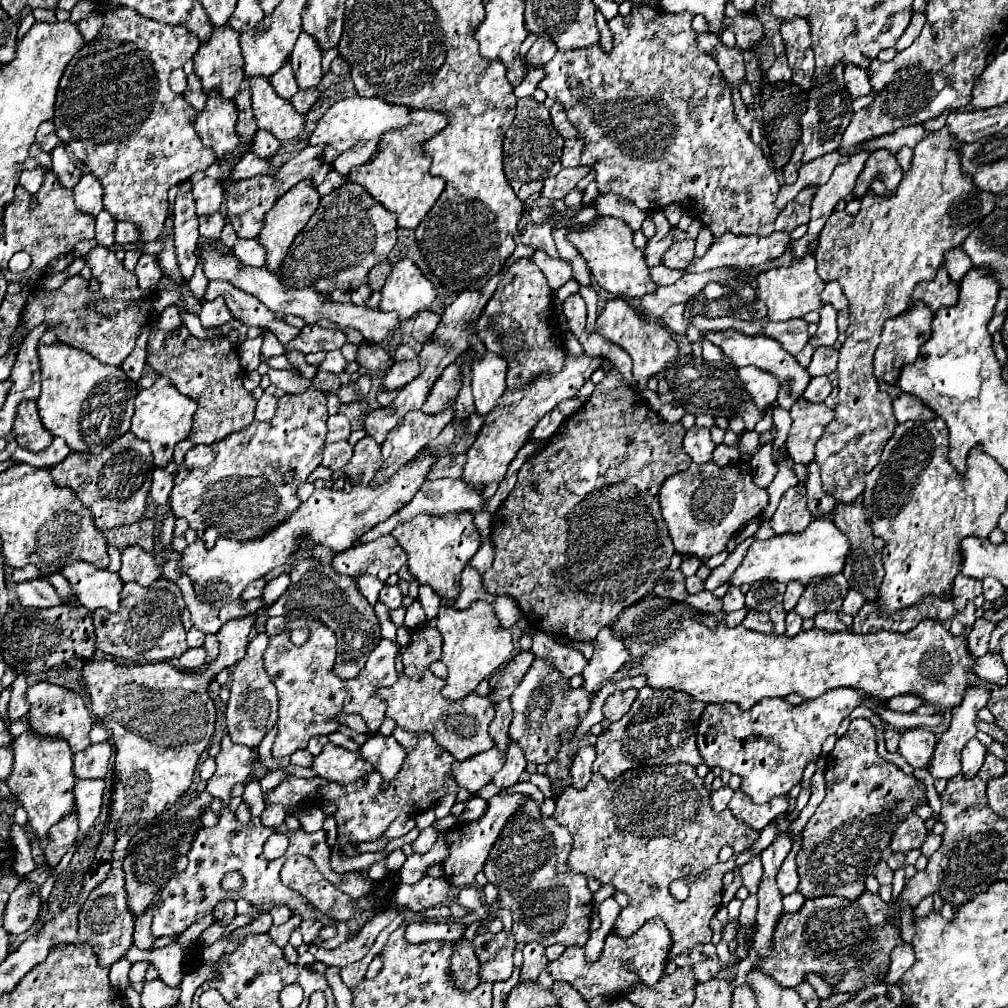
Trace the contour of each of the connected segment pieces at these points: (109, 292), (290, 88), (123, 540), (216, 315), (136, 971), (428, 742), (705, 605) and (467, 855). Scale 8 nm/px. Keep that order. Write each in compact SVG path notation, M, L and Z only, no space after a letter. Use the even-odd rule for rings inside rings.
M103 246L93 248L85 256L85 262L91 268L93 278L99 280L101 290L97 294L93 294L89 290L89 282L85 282L81 276L73 276L59 290L33 292L29 296L27 306L23 310L23 316L21 316L23 330L15 330L15 334L11 336L13 346L21 344L21 338L31 328L47 322L49 330L55 332L61 342L67 342L69 346L75 346L81 350L87 350L89 354L99 358L103 364L119 366L131 354L131 350L135 348L135 342L139 338L141 328L145 324L149 324L149 320L151 320L155 292L141 290L137 286L135 274L127 272L123 262L117 260L115 252L109 248L103 248ZM87 300L93 300L93 304L87 306L85 304Z
M289 62L271 76L271 84L273 84L275 92L277 92L283 100L291 100L291 96L295 96L295 92L299 90Z
M145 518L145 520L139 520L135 524L107 530L105 536L107 536L107 542L119 550L123 550L127 546L141 546L145 552L153 552L155 528L153 528L153 520Z
M215 298L215 300L211 300L211 302L207 302L207 300L203 300L201 302L203 306L201 306L201 314L199 314L199 318L201 318L201 324L205 326L205 328L217 328L217 326L223 326L225 322L229 322L233 316L231 316L231 312L229 312L229 308L227 308L227 304L225 304L225 298Z
M135 962L133 966L131 966L131 972L129 972L129 980L135 984L135 982L145 982L145 970L147 970L147 962Z
M419 734L419 742L413 752L407 754L401 772L395 776L391 784L387 784L379 772L371 772L365 778L359 778L351 784L335 784L323 778L287 778L281 786L277 786L267 798L265 804L283 804L289 806L307 806L307 804L321 804L333 802L337 806L337 830L351 842L373 842L383 836L389 824L407 812L427 810L433 802L443 798L445 794L457 794L459 786L451 778L451 764L453 756L435 744L431 734Z
M703 590L703 592L699 592L699 594L695 594L695 596L689 596L687 600L685 600L693 610L699 610L699 612L721 612L723 610L723 606L721 606L721 600L719 598L715 598L711 592L707 592L707 590Z
M497 794L489 800L487 812L479 820L475 820L475 822L457 822L453 828L447 830L449 856L447 856L447 860L443 860L443 872L445 872L445 880L451 886L465 888L465 886L471 886L475 882L475 874L483 870L485 860L489 856L489 850L491 850L491 844L495 844L499 832L503 830L503 824L525 802L525 798L527 796L523 796L523 794Z

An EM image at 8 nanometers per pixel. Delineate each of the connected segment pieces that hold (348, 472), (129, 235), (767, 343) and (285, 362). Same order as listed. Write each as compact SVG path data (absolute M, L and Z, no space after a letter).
M365 436L363 440L357 442L353 458L349 464L343 468L343 474L355 484L355 480L367 480L367 484L375 476L375 468L381 460L381 446L371 438Z
M117 222L117 230L115 230L115 244L123 246L129 242L137 242L139 240L139 232L135 230L133 224L129 222Z
M739 330L703 332L703 338L709 340L711 344L719 346L719 348L733 360L735 366L739 366L739 368L741 368L741 366L757 366L757 368L761 368L761 370L767 370L767 372L775 374L781 384L791 384L791 392L793 392L795 398L801 398L801 396L803 396L803 390L807 388L807 384L809 384L809 380L811 380L809 372L807 372L803 366L799 366L799 364L795 362L795 358L793 358L789 352L785 352L785 350L781 348L781 344L779 344L777 340L773 340L773 338L767 338L767 336L747 336L747 334L739 332Z
M283 354L283 356L273 356L273 358L263 358L261 356L261 360L265 362L265 364L269 364L269 368L277 368L277 370L297 370L291 362L289 362L289 358Z

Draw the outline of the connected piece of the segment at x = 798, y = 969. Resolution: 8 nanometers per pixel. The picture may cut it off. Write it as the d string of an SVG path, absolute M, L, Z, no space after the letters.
M863 892L863 896L859 896L857 900L843 900L843 898L839 898L839 896L823 896L823 898L815 898L815 900L807 900L805 904L803 904L803 908L797 912L797 914L783 914L781 916L781 920L779 920L779 924L777 924L777 928L775 928L775 944L773 944L773 950L771 950L771 954L765 958L765 960L761 960L761 962L757 962L755 964L755 968L757 970L763 970L763 972L767 972L773 980L777 980L779 984L783 984L785 988L795 988L799 982L803 982L805 980L805 972L815 972L815 974L819 974L819 976L825 976L825 974L841 974L841 972L845 972L845 978L837 984L837 992L853 992L853 994L857 994L859 990L863 990L865 986L869 986L871 982L877 982L877 976L879 974L887 974L887 970L889 970L889 954L891 954L891 950L897 946L901 942L901 934L893 928L893 924L889 922L889 904L885 904L879 896L873 896L871 892Z

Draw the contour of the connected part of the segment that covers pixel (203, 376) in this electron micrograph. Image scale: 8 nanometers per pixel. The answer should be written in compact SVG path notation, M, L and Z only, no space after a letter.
M177 306L165 308L157 318L157 330L151 330L147 344L149 366L171 380L171 384L197 402L193 416L193 430L189 440L195 444L213 444L223 440L227 434L247 428L255 418L257 400L243 388L243 370L239 366L237 348L229 338L197 340L187 332Z

